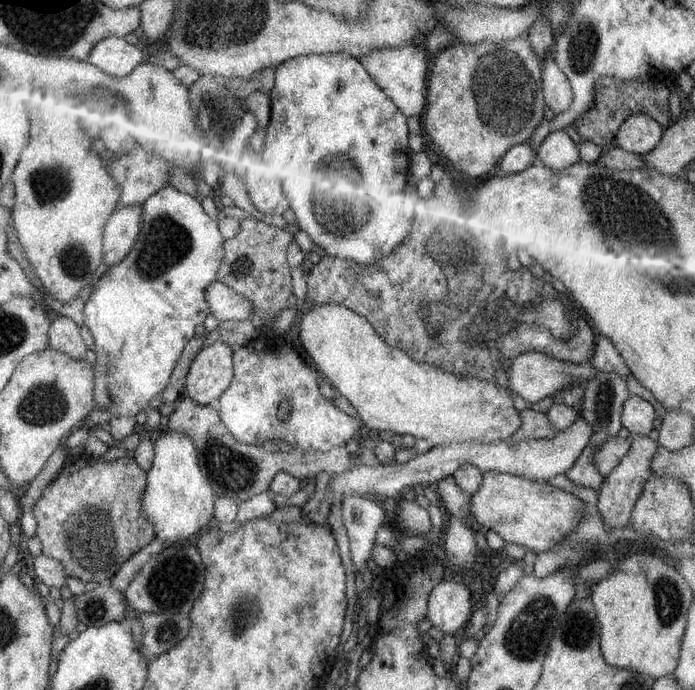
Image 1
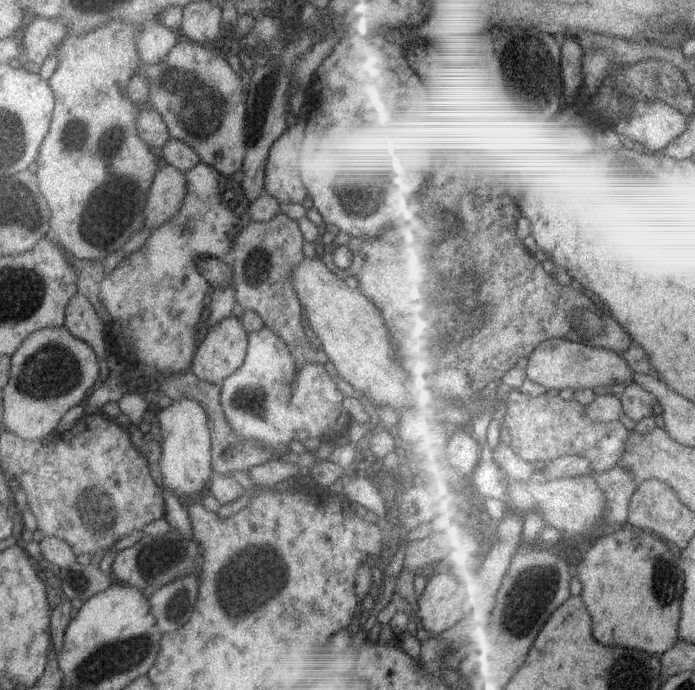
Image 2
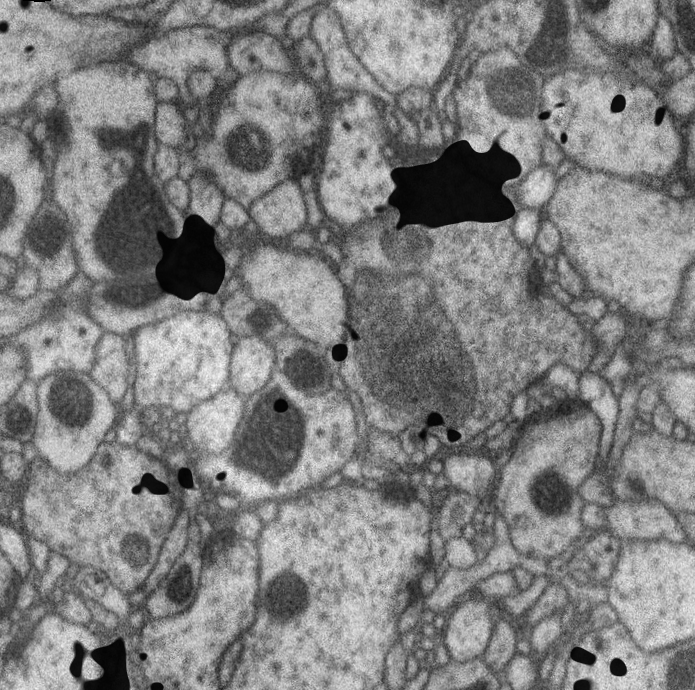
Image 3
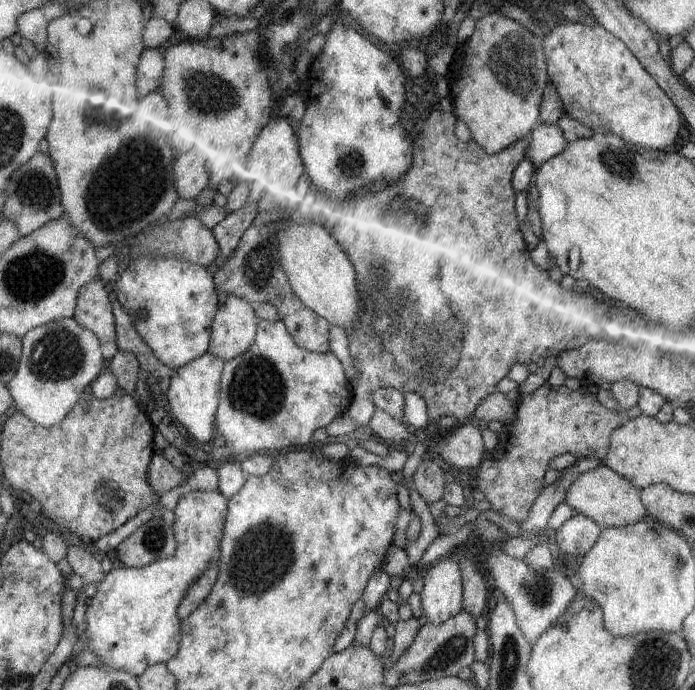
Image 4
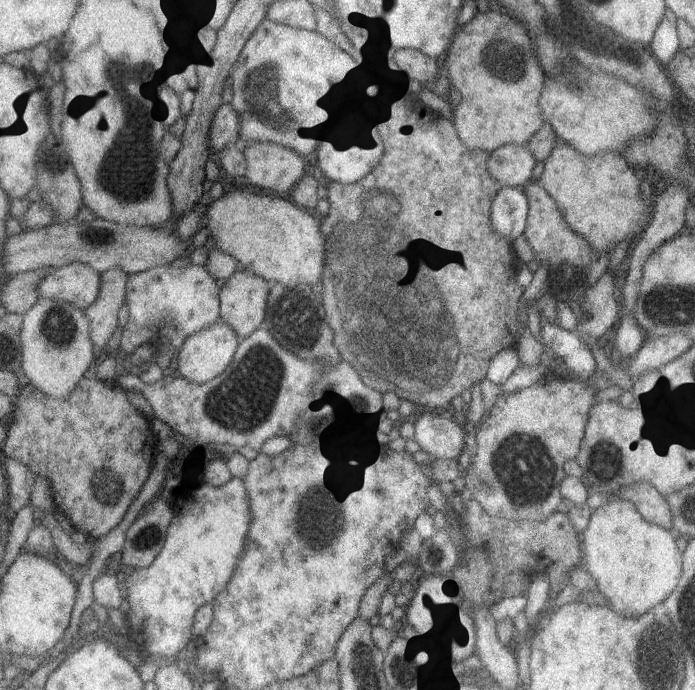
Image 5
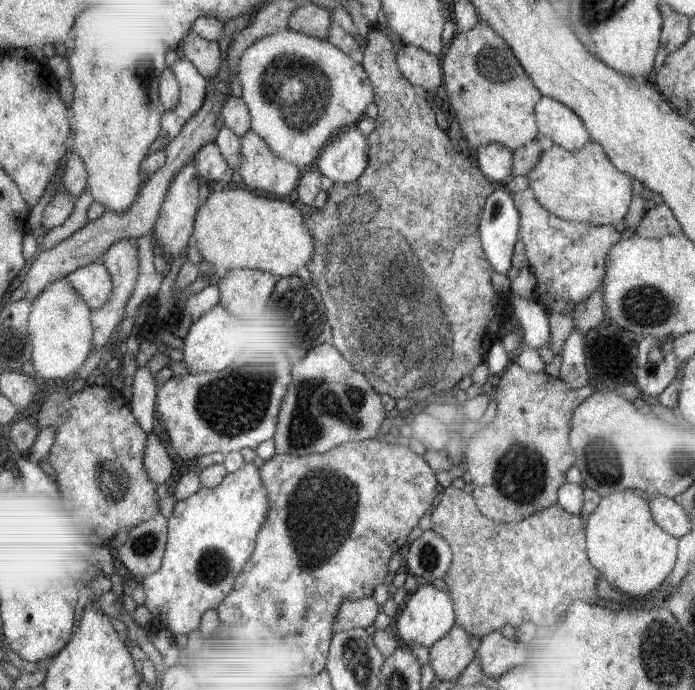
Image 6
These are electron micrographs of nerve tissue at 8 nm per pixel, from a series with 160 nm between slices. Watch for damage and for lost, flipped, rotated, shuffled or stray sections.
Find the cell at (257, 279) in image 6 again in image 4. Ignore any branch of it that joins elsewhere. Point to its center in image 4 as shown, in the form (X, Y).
(233, 332)

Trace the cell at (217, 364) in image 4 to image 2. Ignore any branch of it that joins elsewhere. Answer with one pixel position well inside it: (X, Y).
(184, 464)

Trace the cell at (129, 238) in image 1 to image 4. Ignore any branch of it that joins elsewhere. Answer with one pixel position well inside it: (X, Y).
(188, 170)

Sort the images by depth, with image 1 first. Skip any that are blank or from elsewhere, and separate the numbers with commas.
1, 2, 4, 3, 5, 6

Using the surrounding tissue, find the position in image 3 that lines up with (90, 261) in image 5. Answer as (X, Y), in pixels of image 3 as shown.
(101, 319)

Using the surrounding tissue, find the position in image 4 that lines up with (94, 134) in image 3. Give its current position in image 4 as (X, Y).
(90, 75)

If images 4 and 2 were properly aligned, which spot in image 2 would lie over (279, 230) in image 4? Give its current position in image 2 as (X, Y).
(276, 245)

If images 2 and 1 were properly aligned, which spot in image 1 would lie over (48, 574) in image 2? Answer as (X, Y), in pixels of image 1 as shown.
(52, 603)

